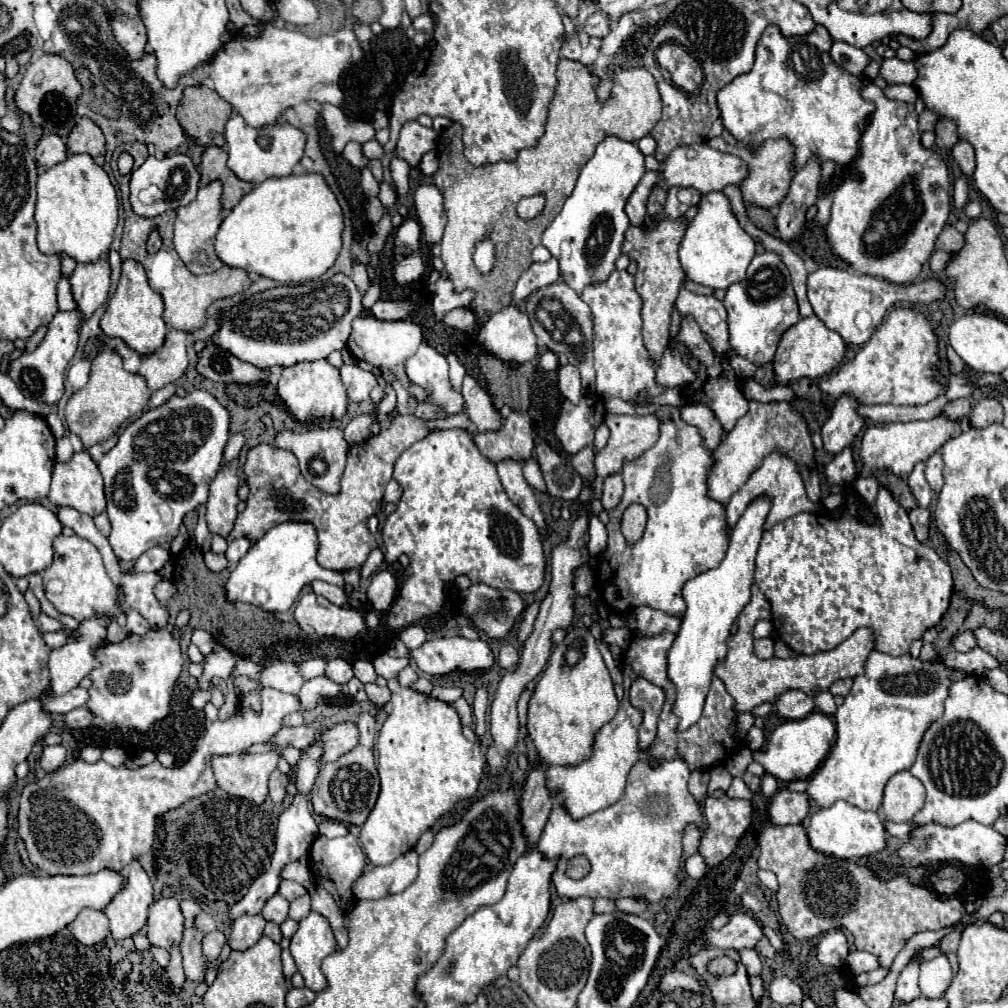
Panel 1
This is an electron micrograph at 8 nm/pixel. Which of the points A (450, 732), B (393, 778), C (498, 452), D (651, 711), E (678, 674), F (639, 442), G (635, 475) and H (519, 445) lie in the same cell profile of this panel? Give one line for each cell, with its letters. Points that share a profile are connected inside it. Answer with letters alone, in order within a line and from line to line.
A B
C H
D
E
F
G

